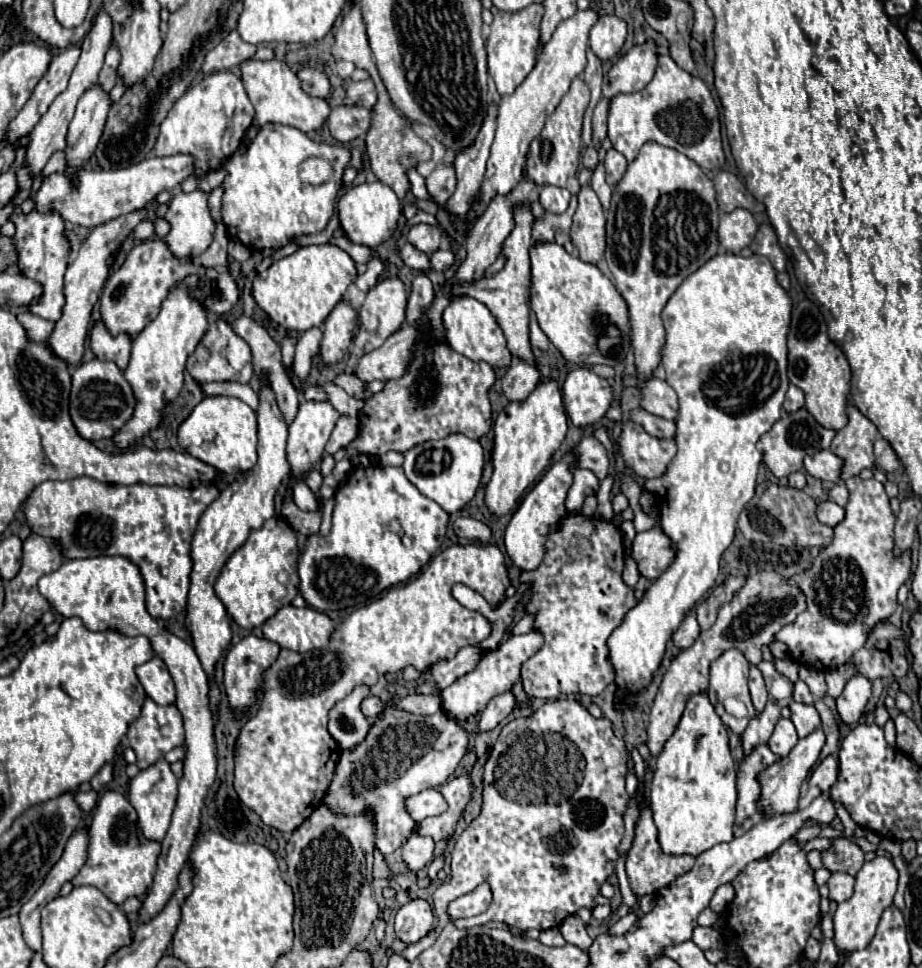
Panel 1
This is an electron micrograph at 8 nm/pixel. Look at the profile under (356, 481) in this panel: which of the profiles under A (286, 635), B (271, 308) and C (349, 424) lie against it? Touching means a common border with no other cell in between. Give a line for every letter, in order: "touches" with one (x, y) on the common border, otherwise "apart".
A: touches (316, 609)
B: apart
C: apart

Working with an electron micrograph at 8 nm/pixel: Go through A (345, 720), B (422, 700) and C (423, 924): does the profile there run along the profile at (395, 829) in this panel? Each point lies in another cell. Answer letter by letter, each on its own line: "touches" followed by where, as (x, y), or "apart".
A: touches (361, 741)
B: touches (414, 713)
C: apart

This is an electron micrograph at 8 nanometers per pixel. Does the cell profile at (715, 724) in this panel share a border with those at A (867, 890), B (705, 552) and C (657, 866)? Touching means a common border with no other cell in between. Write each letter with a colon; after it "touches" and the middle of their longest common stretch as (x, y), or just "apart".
A: apart
B: apart
C: touches (658, 840)

